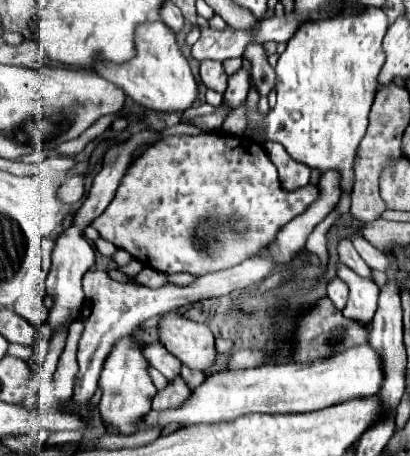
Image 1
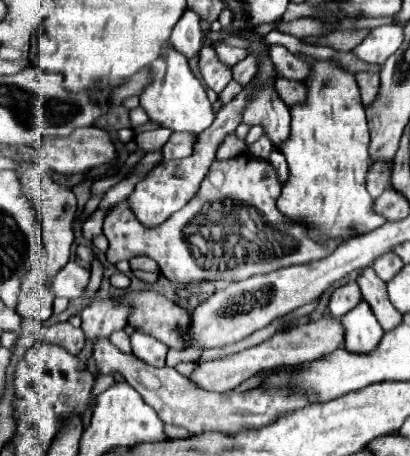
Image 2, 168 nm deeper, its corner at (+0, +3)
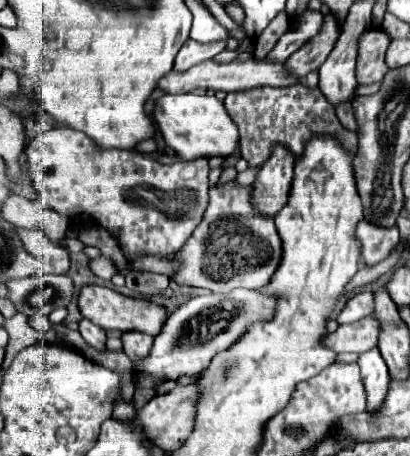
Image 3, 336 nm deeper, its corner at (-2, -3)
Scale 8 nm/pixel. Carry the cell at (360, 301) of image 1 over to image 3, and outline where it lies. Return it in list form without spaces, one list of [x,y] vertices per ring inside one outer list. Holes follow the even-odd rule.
[[[378,348],[360,354],[358,366],[362,370],[362,382],[364,382],[364,390],[366,390],[366,412],[376,414],[382,408],[386,390],[390,386],[388,368],[386,368]]]

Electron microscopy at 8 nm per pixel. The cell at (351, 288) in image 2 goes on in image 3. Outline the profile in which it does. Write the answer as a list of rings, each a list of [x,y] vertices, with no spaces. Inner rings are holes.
[[[358,292],[356,296],[352,296],[344,310],[338,314],[338,322],[356,322],[368,314],[374,312],[374,292]]]

